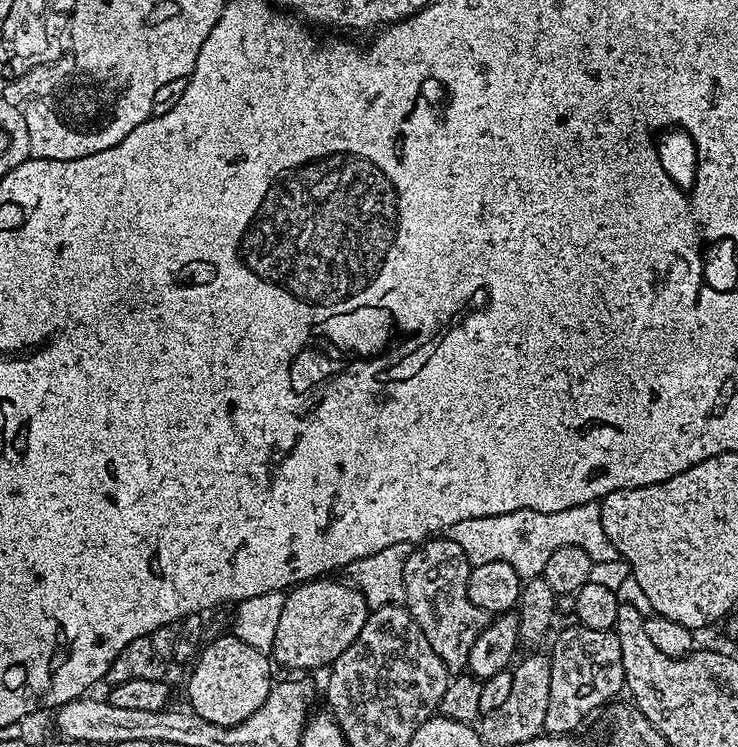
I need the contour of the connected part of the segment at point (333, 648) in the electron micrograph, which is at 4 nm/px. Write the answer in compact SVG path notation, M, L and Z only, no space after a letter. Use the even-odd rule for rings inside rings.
M317 578L297 584L287 593L278 626L272 632L271 659L284 668L324 668L327 669L358 638L362 626L368 620L369 607L364 595L351 583L343 584L336 578Z

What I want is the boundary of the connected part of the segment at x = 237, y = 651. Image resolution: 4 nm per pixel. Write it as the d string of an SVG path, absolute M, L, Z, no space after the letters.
M231 634L207 641L203 646L204 653L197 658L188 680L188 700L192 703L189 705L191 711L206 718L206 722L229 728L250 718L250 714L266 702L274 683L274 664L265 653L246 646L246 642Z

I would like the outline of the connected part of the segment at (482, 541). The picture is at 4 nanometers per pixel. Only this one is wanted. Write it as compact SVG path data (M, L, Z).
M591 504L557 512L535 512L527 508L514 510L510 514L470 518L448 529L446 536L447 539L458 542L458 546L462 546L462 554L466 554L469 565L475 566L495 560L510 562L510 566L514 566L514 570L522 578L539 577L550 554L559 547L581 547L596 566L617 563L618 560L614 542L606 538L600 513Z

